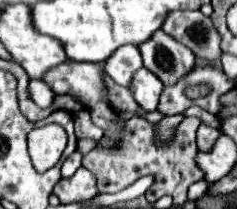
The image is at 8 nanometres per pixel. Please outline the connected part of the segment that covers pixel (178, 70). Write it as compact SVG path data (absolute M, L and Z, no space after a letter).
M162 29L150 37L150 41L144 41L138 45L144 67L164 83L172 85L182 75L186 75L194 67L194 53L186 49L180 41L174 41L170 35L166 35Z

